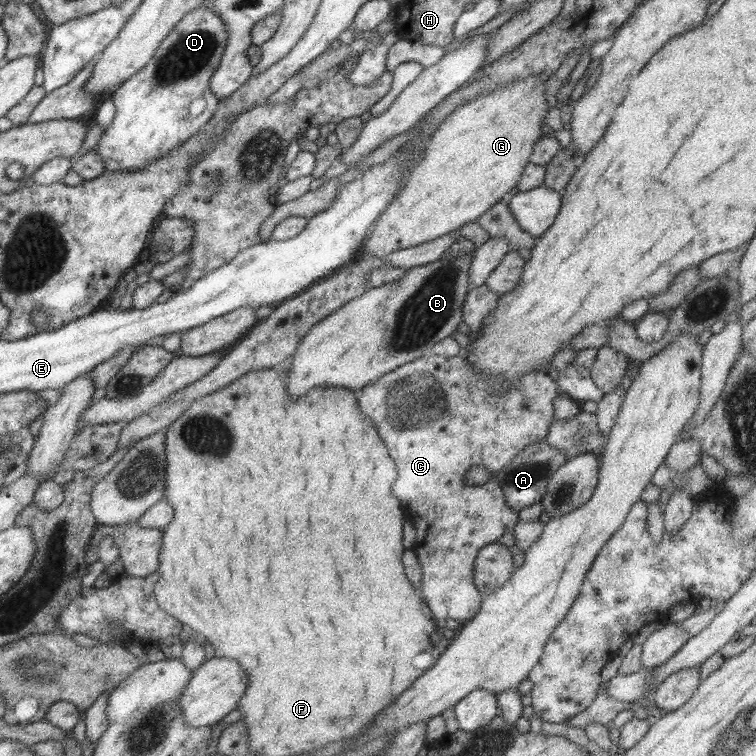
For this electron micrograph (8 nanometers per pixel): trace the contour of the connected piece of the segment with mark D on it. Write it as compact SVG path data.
M195 8L187 12L165 39L161 40L147 65L108 95L116 111L107 130L102 132L97 146L94 147L94 151L103 161L105 171L143 170L202 129L218 107L219 99L210 91L208 82L215 68L219 66L226 43L227 32L221 18L207 8Z

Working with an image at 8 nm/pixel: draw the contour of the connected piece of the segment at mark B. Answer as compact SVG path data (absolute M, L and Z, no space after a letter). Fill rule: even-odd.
M472 254L457 255L450 259L442 256L433 262L411 267L397 281L369 287L345 304L316 322L298 342L295 354L287 366L286 391L290 397L305 394L314 386L331 386L361 390L366 384L381 378L397 366L429 354L431 346L451 336L462 321L462 306L468 291L469 267Z

